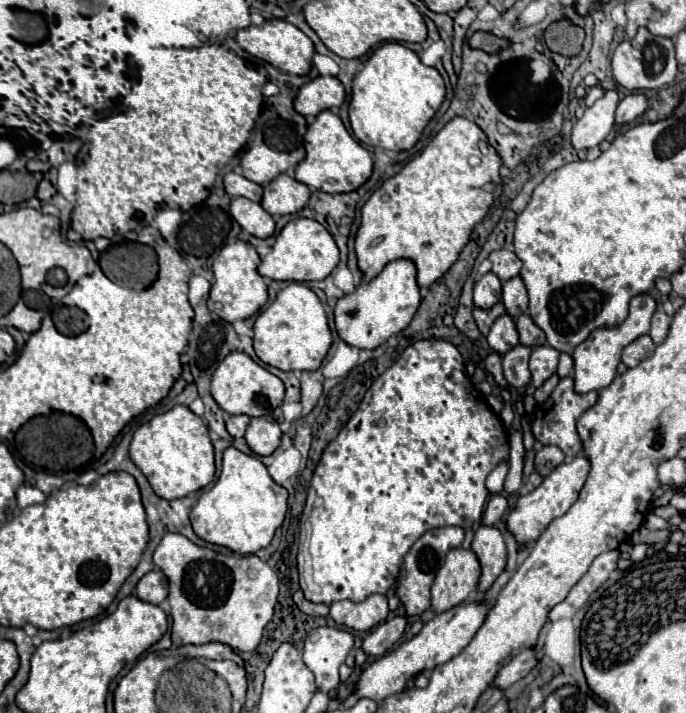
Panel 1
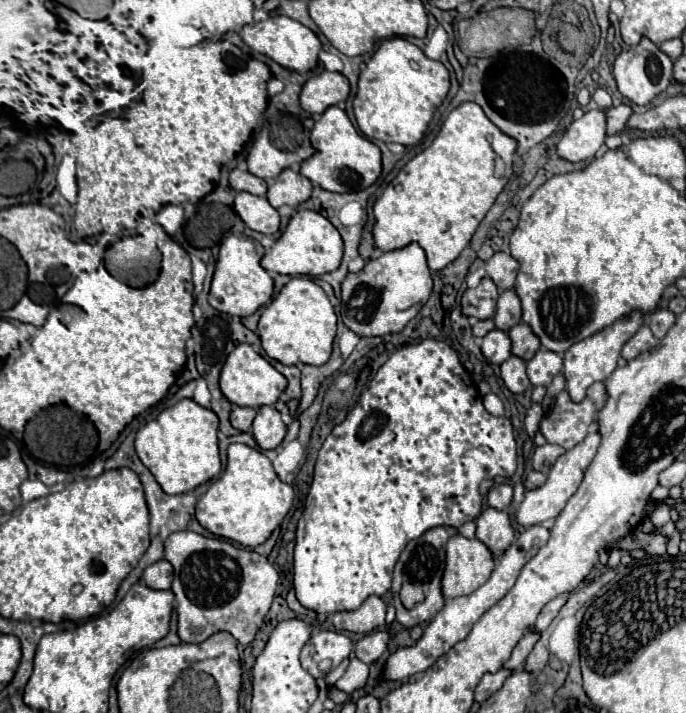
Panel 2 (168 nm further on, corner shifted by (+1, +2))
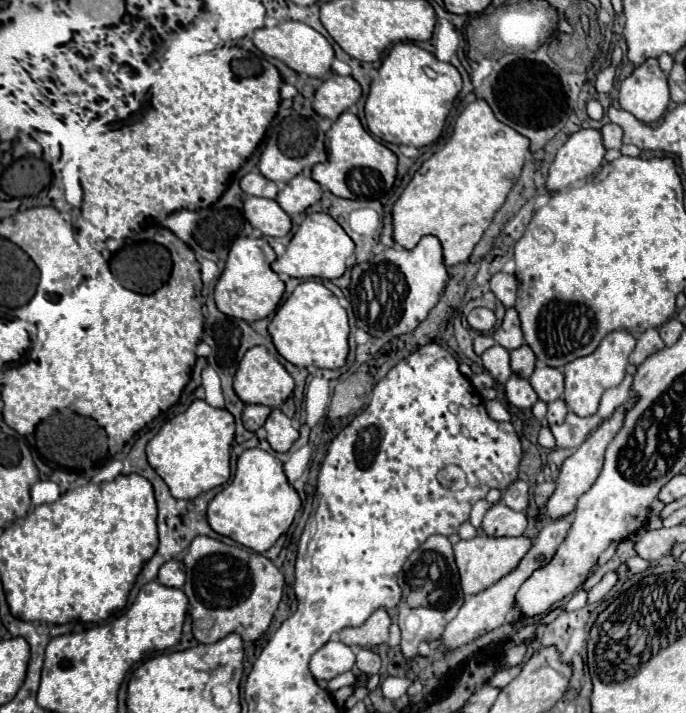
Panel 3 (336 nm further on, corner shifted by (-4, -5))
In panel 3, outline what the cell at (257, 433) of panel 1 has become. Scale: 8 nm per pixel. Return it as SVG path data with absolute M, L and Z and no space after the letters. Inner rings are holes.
M272 409L270 417L264 423L264 429L268 433L266 441L278 453L286 453L292 447L292 443L298 439L296 427L280 409Z

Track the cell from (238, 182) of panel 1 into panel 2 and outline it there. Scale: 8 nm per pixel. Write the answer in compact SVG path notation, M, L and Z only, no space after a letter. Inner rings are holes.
M233 170L229 174L229 184L231 188L235 190L245 190L245 192L251 192L255 196L265 196L267 192L267 182L249 174L249 172L243 172L243 170Z

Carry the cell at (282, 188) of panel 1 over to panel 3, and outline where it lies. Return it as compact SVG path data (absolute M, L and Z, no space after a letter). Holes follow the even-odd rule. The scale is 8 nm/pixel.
M296 175L278 191L276 201L288 215L296 215L312 207L320 199L320 195L322 187L312 177Z

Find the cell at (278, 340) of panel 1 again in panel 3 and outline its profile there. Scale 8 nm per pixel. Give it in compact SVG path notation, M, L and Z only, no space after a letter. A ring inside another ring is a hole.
M302 281L292 295L274 313L268 333L276 351L290 361L294 367L320 367L338 369L346 363L348 355L348 315L340 307L332 291L328 291L320 281Z

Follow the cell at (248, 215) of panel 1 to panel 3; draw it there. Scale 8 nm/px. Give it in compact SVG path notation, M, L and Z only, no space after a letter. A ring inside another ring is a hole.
M248 197L244 201L244 217L266 237L284 237L292 227L290 217L274 199Z

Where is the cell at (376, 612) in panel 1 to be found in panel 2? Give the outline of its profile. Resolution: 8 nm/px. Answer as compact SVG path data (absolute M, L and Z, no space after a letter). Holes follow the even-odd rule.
M369 596L357 610L337 612L331 618L335 630L367 634L385 626L385 602L379 596Z

